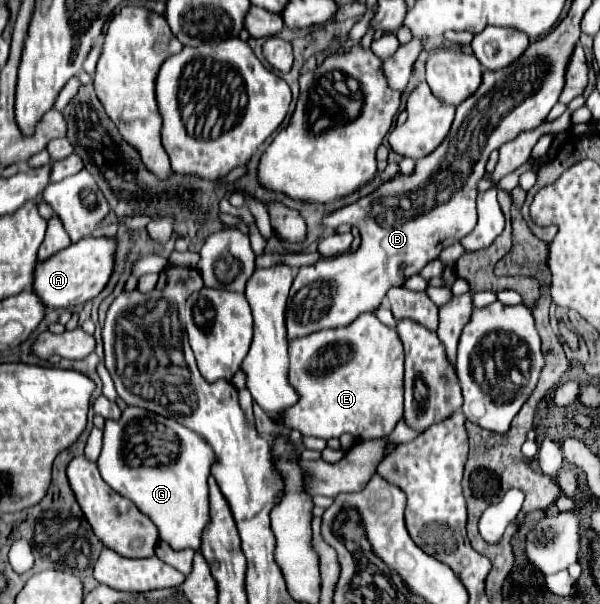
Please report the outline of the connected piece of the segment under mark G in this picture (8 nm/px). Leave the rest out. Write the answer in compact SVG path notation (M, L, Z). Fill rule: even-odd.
M127 407L123 411L123 417L119 421L107 421L105 433L103 433L103 453L97 459L99 471L103 481L115 489L119 495L133 501L159 529L159 535L165 543L171 545L171 549L193 549L201 551L201 537L203 531L209 525L209 485L207 479L211 475L211 465L215 463L215 455L211 453L211 447L207 441L203 441L197 433L191 433L191 429L185 429L177 421L147 413L139 407ZM135 419L151 419L155 423L163 423L165 427L173 429L179 437L179 453L177 457L163 467L129 467L123 449L125 449L125 429Z

